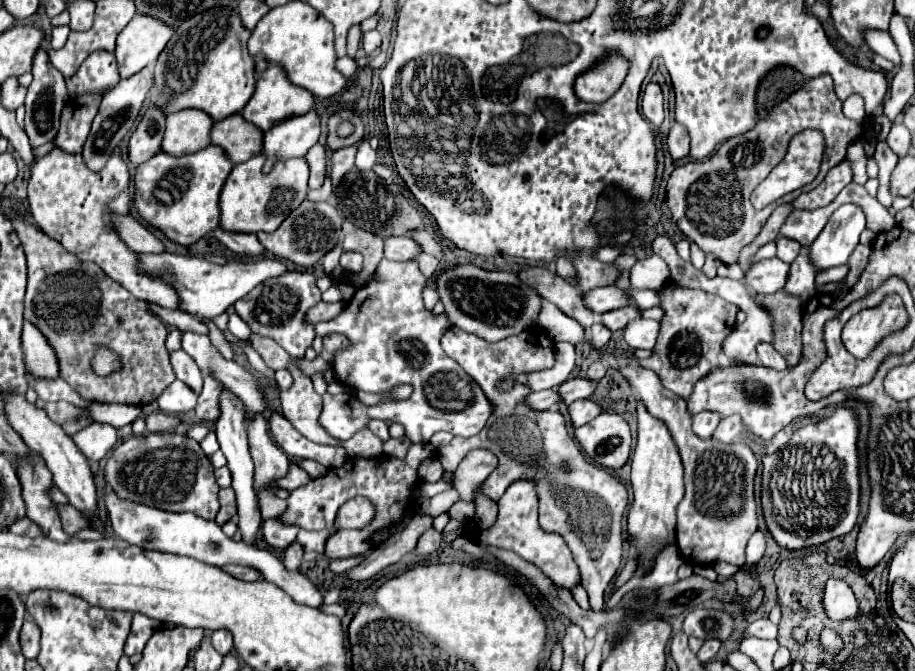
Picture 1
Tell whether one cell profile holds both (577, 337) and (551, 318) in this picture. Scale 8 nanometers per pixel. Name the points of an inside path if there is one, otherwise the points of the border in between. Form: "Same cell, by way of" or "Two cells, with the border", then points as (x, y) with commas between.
Same cell, by way of (564, 326)

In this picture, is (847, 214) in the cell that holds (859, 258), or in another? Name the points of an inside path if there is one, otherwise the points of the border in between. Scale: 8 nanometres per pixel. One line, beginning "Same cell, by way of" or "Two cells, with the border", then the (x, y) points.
Two cells, with the border (845, 265), (849, 261), (852, 251), (856, 248), (856, 245), (858, 245), (859, 242)

